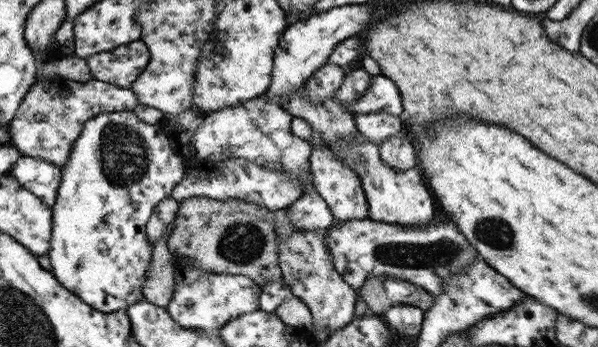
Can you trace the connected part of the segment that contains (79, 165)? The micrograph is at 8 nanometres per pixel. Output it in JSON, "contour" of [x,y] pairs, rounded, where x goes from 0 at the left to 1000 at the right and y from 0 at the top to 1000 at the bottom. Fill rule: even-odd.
{"contour":[[[224,320],[169,323],[140,354],[135,389],[124,406],[115,452],[102,481],[104,524],[95,588],[87,599],[87,703],[80,744],[87,787],[104,824],[177,902],[211,890],[241,862],[242,790],[258,715],[244,651],[261,597],[283,573],[306,519],[311,487],[304,461],[268,357],[247,357]]]}

